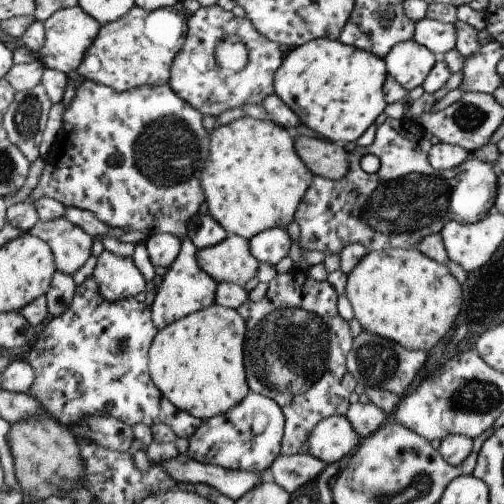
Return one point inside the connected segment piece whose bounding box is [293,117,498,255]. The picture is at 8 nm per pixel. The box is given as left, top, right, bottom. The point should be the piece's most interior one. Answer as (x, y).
(406, 199)

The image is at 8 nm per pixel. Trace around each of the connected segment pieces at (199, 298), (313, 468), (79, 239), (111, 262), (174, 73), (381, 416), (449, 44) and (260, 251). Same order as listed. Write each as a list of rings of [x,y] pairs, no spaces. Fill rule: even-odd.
[[[183,237],[180,240],[180,249],[175,260],[167,267],[164,275],[161,276],[150,306],[150,317],[156,329],[162,329],[175,319],[207,308],[214,303],[217,283],[197,266],[195,258],[197,249],[187,237]]]
[[[309,453],[281,456],[277,455],[269,465],[273,480],[277,486],[288,493],[297,490],[302,484],[313,480],[326,464]]]
[[[63,217],[49,222],[38,220],[27,233],[49,246],[56,270],[66,275],[72,276],[91,255],[92,237]]]
[[[102,251],[96,258],[91,278],[98,295],[109,302],[130,299],[145,289],[146,280],[130,258]]]
[[[218,5],[199,7],[194,13],[188,14],[187,32],[179,52],[173,57],[170,66],[168,85],[173,93],[187,101],[202,115],[219,116],[225,110],[241,108],[243,104],[262,104],[266,96],[273,95],[274,72],[279,68],[283,50],[276,42],[267,40],[258,34],[247,17],[235,17],[231,11]],[[227,34],[236,34],[248,52],[246,66],[231,76],[224,76],[223,71],[215,63],[213,48]]]
[[[373,403],[350,404],[343,416],[361,438],[371,435],[389,420],[386,414],[382,413],[380,408]]]
[[[423,17],[414,22],[412,40],[424,46],[438,59],[454,48],[456,41],[456,28],[454,24],[442,23]]]
[[[273,227],[252,236],[248,240],[248,247],[259,263],[275,266],[281,258],[287,256],[291,242],[285,229]]]

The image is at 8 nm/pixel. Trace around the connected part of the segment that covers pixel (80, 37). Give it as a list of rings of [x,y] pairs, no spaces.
[[[79,5],[59,9],[42,23],[45,29],[44,43],[37,51],[37,60],[44,68],[55,69],[66,75],[74,73],[85,51],[97,36],[101,25],[86,12],[83,12]]]

